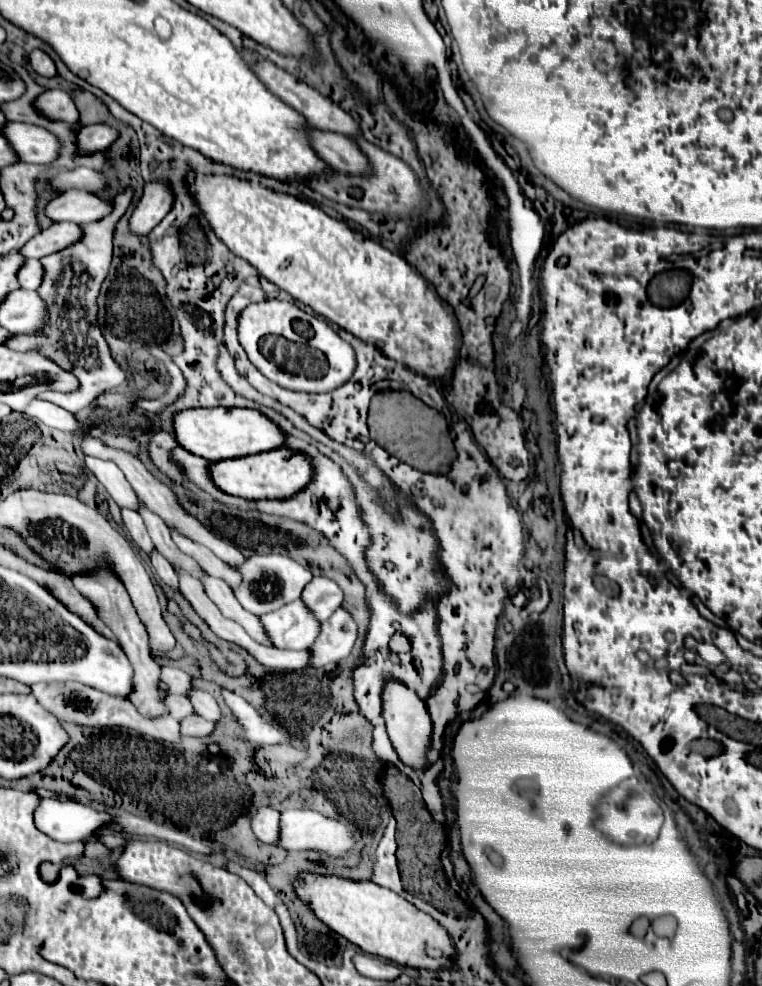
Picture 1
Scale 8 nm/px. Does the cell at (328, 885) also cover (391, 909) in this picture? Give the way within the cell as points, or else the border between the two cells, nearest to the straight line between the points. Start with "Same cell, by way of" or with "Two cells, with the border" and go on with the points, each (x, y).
Same cell, by way of (360, 893)

